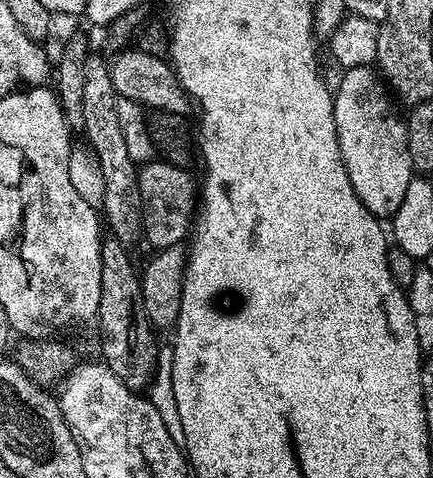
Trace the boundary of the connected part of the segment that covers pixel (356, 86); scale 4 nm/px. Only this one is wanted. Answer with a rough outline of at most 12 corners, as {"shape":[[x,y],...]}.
{"shape":[[371,66],[333,97],[363,206],[394,217],[413,176],[406,121]]}

